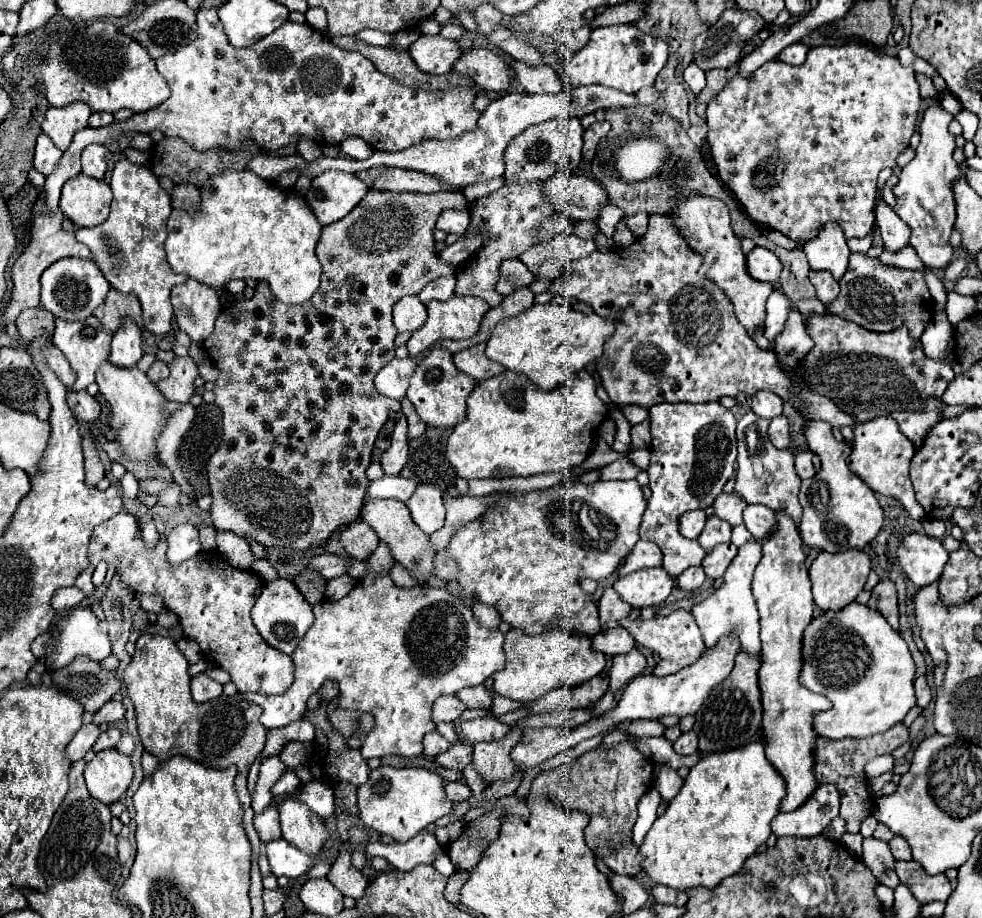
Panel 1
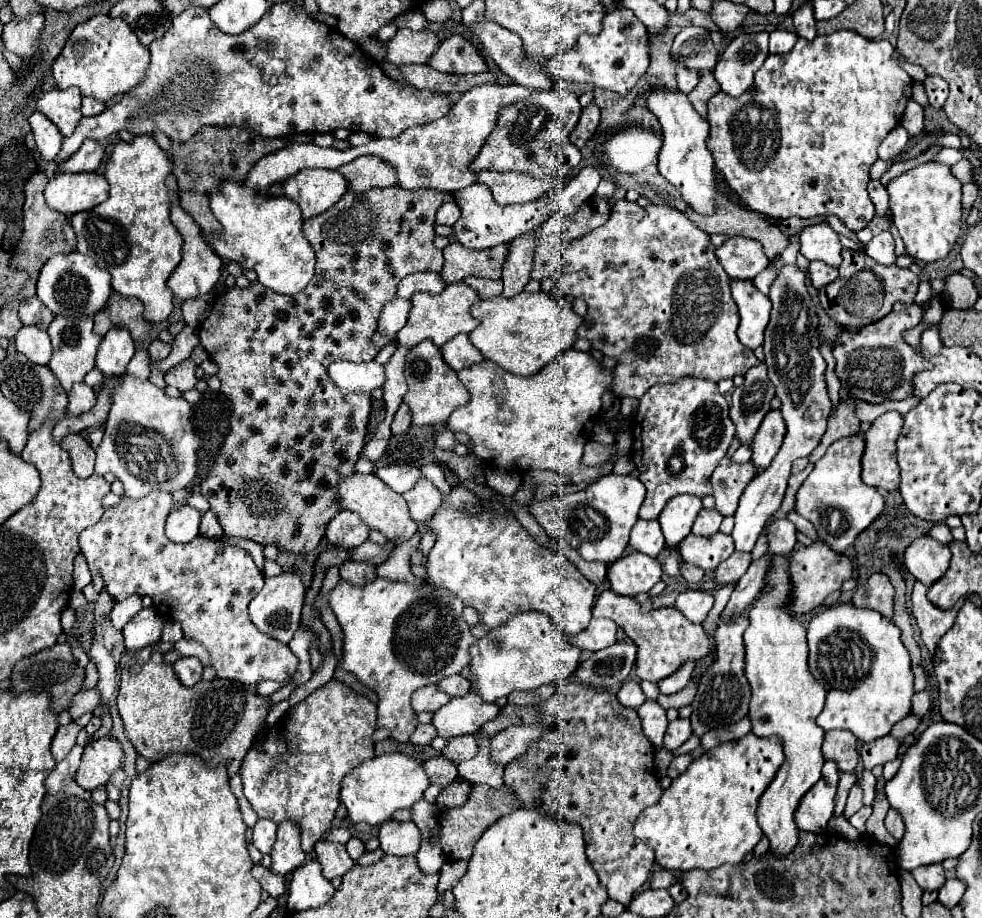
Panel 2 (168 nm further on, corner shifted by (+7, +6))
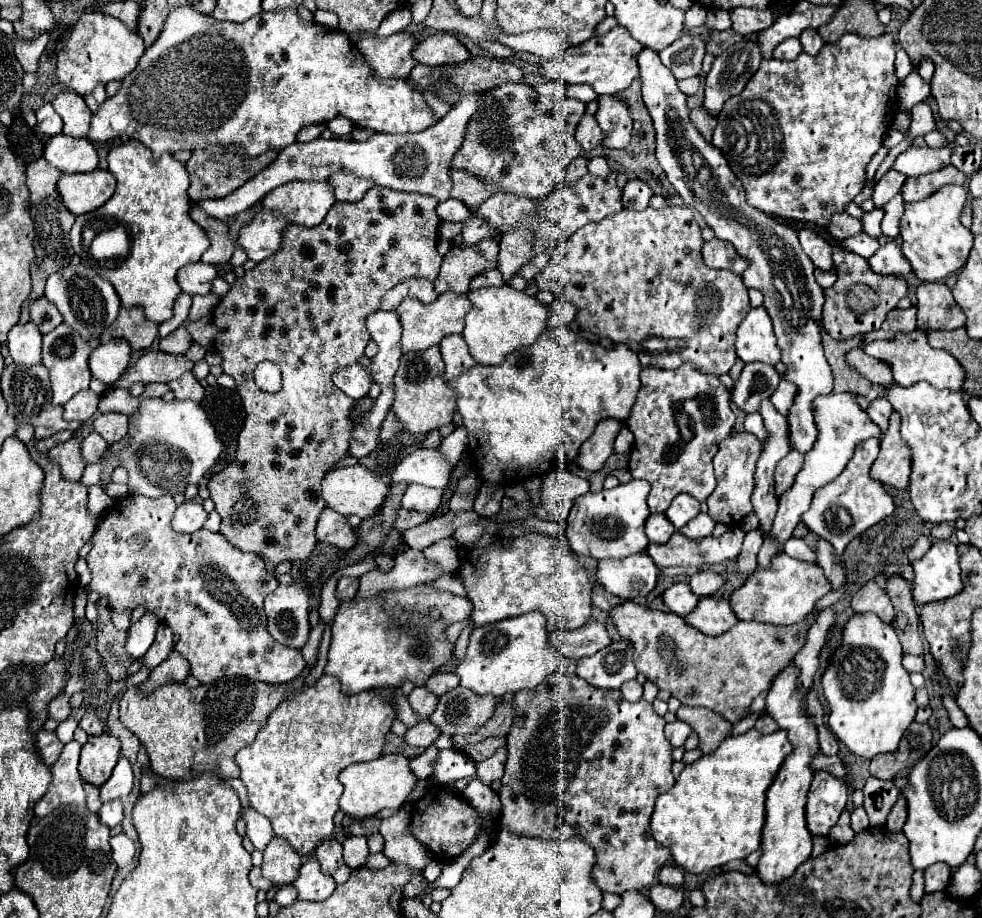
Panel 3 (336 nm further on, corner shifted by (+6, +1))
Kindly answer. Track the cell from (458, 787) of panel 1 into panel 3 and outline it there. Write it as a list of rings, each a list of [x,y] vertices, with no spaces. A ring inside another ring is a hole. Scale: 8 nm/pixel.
[[[430,745],[422,755],[410,759],[410,769],[418,779],[428,779],[432,775],[434,769],[434,759],[438,755],[438,749],[434,745]]]

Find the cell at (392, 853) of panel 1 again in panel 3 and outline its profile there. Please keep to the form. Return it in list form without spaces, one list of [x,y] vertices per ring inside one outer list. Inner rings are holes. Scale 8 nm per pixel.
[[[400,807],[394,815],[382,819],[380,833],[384,837],[384,855],[410,869],[424,869],[432,861],[432,855],[422,847],[422,843],[418,843],[418,839],[408,837],[406,829],[410,819],[412,813],[406,807]]]

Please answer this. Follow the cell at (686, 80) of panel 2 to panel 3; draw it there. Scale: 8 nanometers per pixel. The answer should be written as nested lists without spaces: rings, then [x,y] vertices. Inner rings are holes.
[[[698,77],[682,79],[682,81],[678,81],[678,87],[680,87],[680,91],[682,91],[684,95],[694,95],[694,93],[698,91],[698,87],[700,87],[700,79],[698,79]]]

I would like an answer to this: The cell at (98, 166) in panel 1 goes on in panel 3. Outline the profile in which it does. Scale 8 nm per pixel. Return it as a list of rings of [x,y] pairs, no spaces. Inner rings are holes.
[[[64,133],[48,139],[44,147],[44,159],[62,173],[82,173],[98,167],[94,145],[88,139],[68,137]]]

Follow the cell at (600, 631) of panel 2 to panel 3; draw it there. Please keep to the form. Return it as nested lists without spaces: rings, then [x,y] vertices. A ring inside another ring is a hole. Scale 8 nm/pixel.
[[[590,621],[574,631],[550,633],[550,643],[566,659],[582,659],[582,657],[592,657],[602,647],[610,645],[612,639],[608,637],[608,631],[602,623]]]

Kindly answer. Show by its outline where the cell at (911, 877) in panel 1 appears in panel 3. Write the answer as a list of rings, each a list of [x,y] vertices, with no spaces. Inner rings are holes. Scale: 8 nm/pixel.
[[[934,863],[924,871],[924,879],[926,879],[926,893],[944,891],[950,885],[952,869],[946,867],[946,863]]]

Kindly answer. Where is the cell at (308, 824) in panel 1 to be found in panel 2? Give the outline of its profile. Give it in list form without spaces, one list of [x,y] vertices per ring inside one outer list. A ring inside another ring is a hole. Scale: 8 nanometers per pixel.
[[[291,818],[277,824],[277,842],[271,858],[273,858],[271,870],[277,874],[293,872],[295,868],[305,864],[307,854],[301,848],[301,828]]]

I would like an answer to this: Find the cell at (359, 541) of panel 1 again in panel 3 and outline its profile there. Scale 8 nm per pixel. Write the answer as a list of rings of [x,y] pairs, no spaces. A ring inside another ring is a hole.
[[[324,507],[316,523],[318,541],[336,545],[338,549],[352,549],[356,545],[354,529],[348,525],[344,515],[338,515],[330,507]]]

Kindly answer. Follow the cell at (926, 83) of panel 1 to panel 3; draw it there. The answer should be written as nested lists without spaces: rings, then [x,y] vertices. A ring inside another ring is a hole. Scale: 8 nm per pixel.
[[[918,103],[912,107],[912,123],[910,123],[910,135],[918,137],[918,135],[926,135],[930,131],[936,129],[934,123],[934,115],[930,111],[930,107],[926,103]]]

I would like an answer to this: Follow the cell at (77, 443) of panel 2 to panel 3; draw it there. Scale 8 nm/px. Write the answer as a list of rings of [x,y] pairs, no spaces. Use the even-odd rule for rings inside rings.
[[[72,437],[66,443],[54,445],[52,449],[46,451],[46,455],[60,465],[62,477],[66,477],[68,481],[78,481],[82,477],[84,467],[86,467],[86,463],[80,455],[80,443],[82,443],[82,439]]]

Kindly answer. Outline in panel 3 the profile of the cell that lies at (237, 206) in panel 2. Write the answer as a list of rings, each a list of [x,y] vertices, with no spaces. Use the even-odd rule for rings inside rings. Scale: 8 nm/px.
[[[262,209],[252,223],[244,225],[238,237],[238,243],[246,249],[248,259],[260,263],[272,257],[282,245],[282,231],[286,227],[286,219],[276,215],[274,211]]]

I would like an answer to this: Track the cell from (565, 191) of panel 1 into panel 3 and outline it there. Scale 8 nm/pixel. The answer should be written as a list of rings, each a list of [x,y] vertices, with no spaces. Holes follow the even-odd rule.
[[[450,169],[450,179],[452,179],[450,197],[464,201],[470,209],[476,209],[484,199],[488,199],[490,195],[500,191],[498,185],[484,183],[480,177],[474,177],[474,175],[470,175],[466,171],[458,171],[458,169]]]

